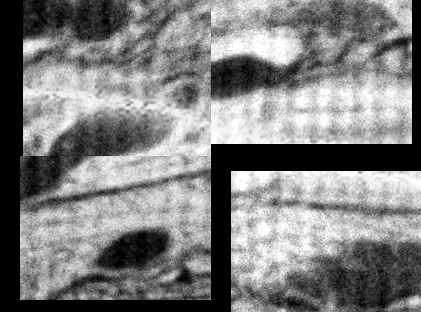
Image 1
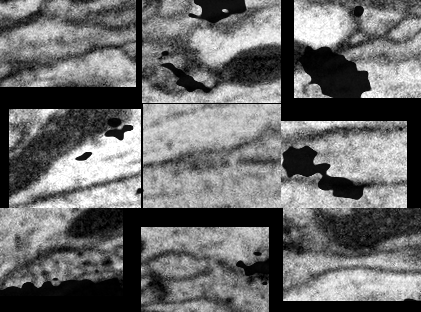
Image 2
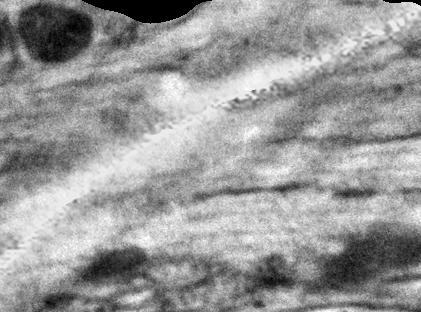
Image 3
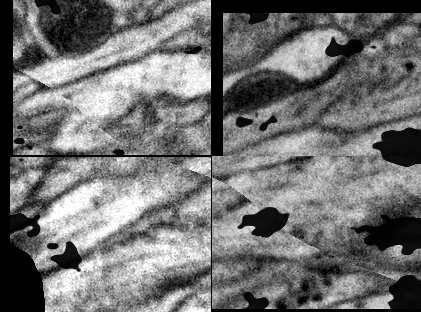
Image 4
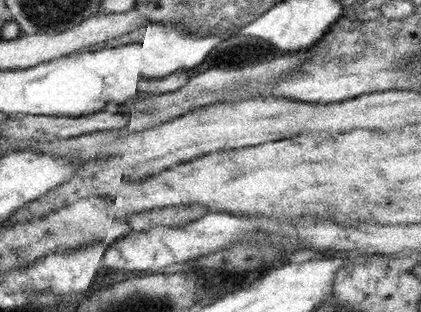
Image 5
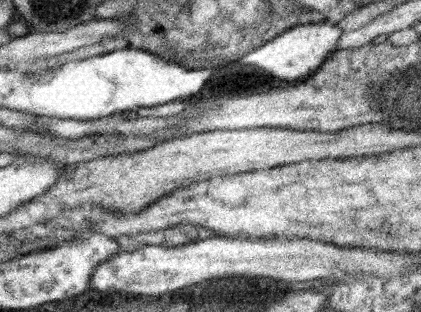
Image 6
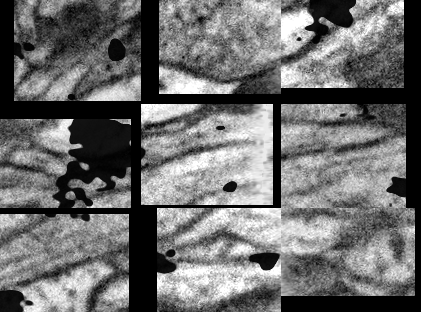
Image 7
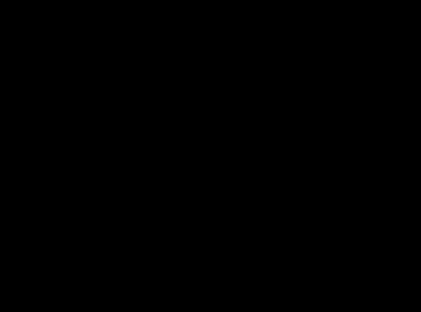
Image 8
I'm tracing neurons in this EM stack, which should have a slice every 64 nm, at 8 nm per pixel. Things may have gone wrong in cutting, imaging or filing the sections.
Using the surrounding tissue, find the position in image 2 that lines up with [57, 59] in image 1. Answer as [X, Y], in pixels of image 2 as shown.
[48, 21]

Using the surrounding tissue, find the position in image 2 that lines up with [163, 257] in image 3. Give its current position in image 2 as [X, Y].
[162, 247]

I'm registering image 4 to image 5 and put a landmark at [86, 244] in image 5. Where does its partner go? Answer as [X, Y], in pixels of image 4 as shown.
[153, 279]

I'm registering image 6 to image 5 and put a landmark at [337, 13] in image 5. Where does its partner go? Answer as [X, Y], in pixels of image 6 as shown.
[337, 42]

